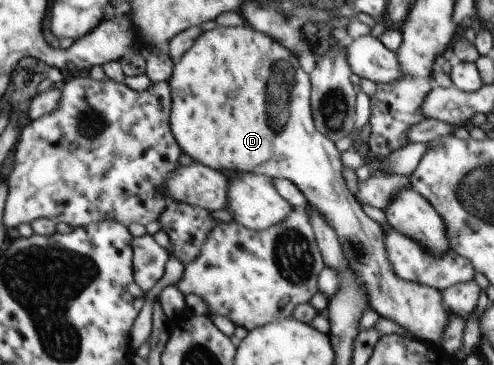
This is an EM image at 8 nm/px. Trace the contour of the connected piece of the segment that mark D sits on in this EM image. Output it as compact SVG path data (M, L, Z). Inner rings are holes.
M248 24L218 26L212 31L203 32L192 48L173 65L168 85L172 95L170 127L183 153L190 155L194 162L227 174L255 173L266 175L271 180L278 178L292 181L308 203L316 207L326 223L336 231L350 268L363 283L370 306L380 317L405 327L408 336L431 344L442 341L444 327L448 325L448 309L444 306L440 292L434 287L404 281L394 275L381 225L362 210L361 204L348 189L342 175L341 154L335 142L316 129L312 119L311 81L309 75L300 69L296 54L288 51L278 40L274 41L271 36L258 32Z

